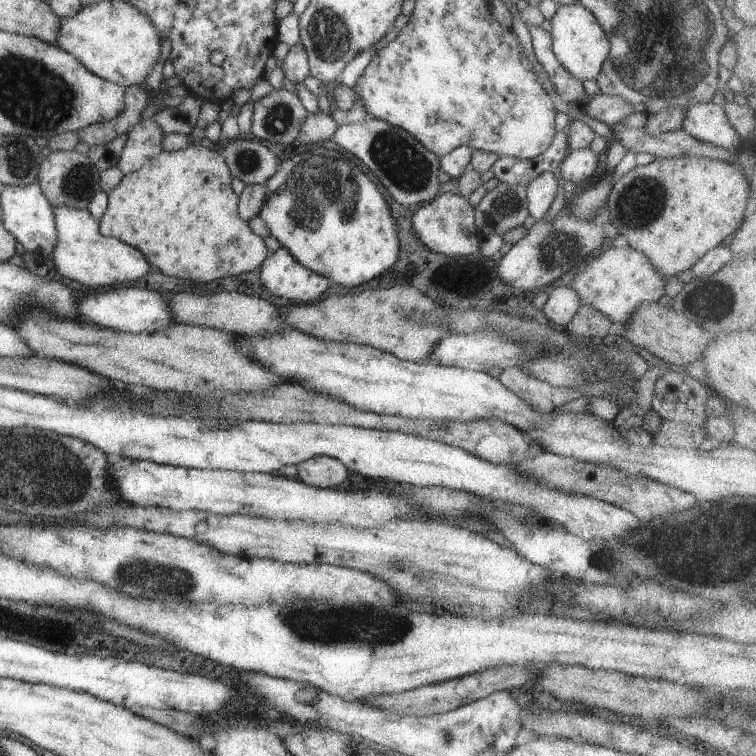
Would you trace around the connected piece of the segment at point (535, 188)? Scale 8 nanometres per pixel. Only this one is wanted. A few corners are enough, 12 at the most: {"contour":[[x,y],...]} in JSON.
{"contour":[[545,172],[527,186],[527,207],[538,220],[556,198],[561,178]]}

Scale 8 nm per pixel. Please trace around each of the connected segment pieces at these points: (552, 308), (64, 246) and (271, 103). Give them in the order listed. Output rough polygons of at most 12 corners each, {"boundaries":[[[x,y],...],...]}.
{"boundaries":[[[570,285],[549,292],[544,314],[566,326],[580,305]],[[53,209],[50,260],[84,290],[154,269],[137,248],[100,234],[87,209]],[[289,87],[255,105],[250,136],[297,140],[307,116]]]}

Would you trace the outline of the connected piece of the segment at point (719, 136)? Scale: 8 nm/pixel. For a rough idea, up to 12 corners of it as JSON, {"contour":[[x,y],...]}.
{"contour":[[712,101],[690,106],[683,129],[699,141],[745,152],[725,110]]}

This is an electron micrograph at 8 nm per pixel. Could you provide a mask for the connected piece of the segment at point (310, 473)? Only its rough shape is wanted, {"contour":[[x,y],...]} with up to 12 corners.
{"contour":[[316,455],[296,465],[298,477],[319,489],[348,484],[339,460]]}

